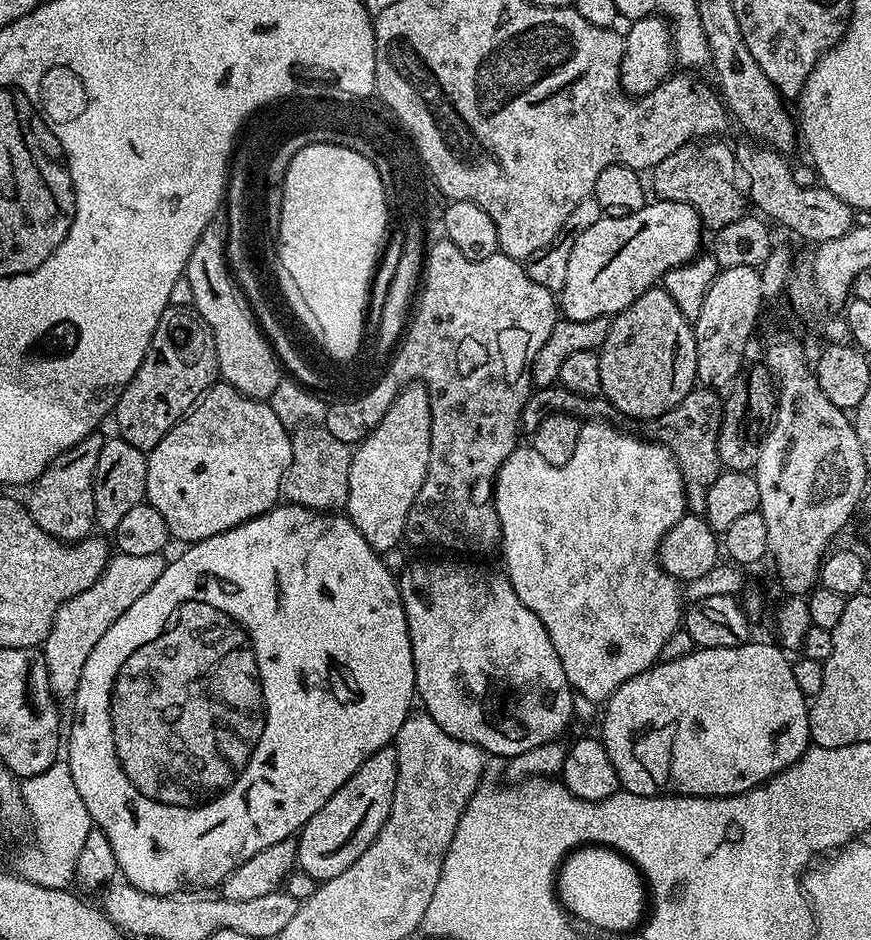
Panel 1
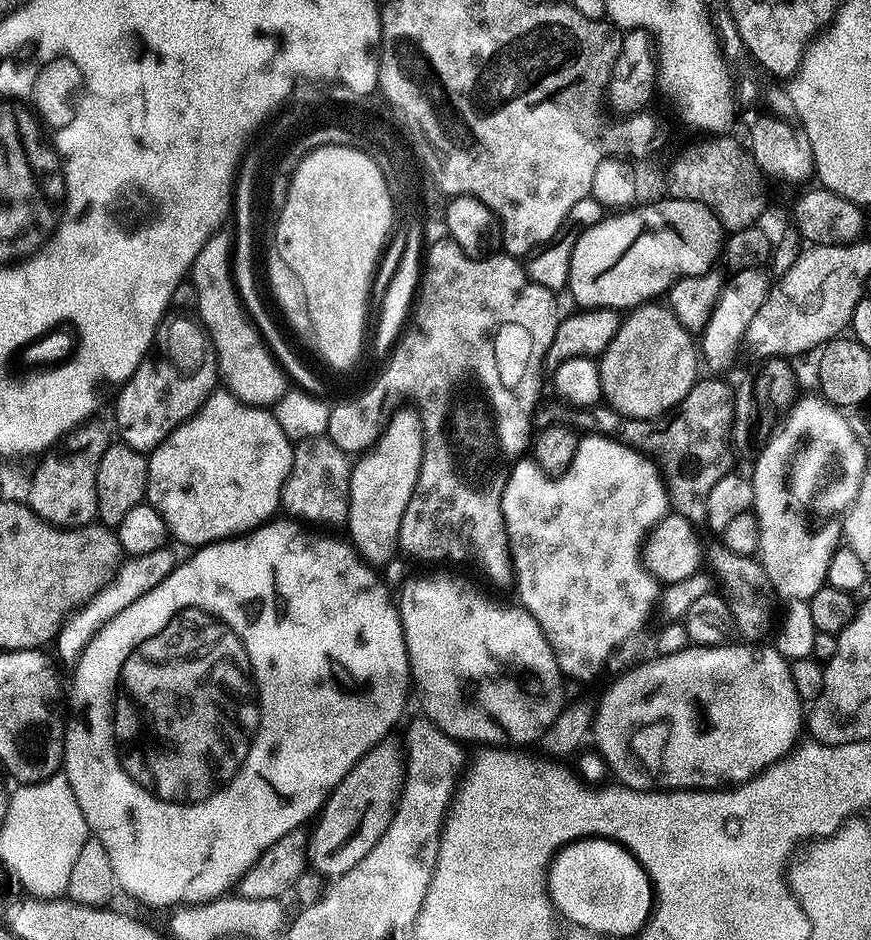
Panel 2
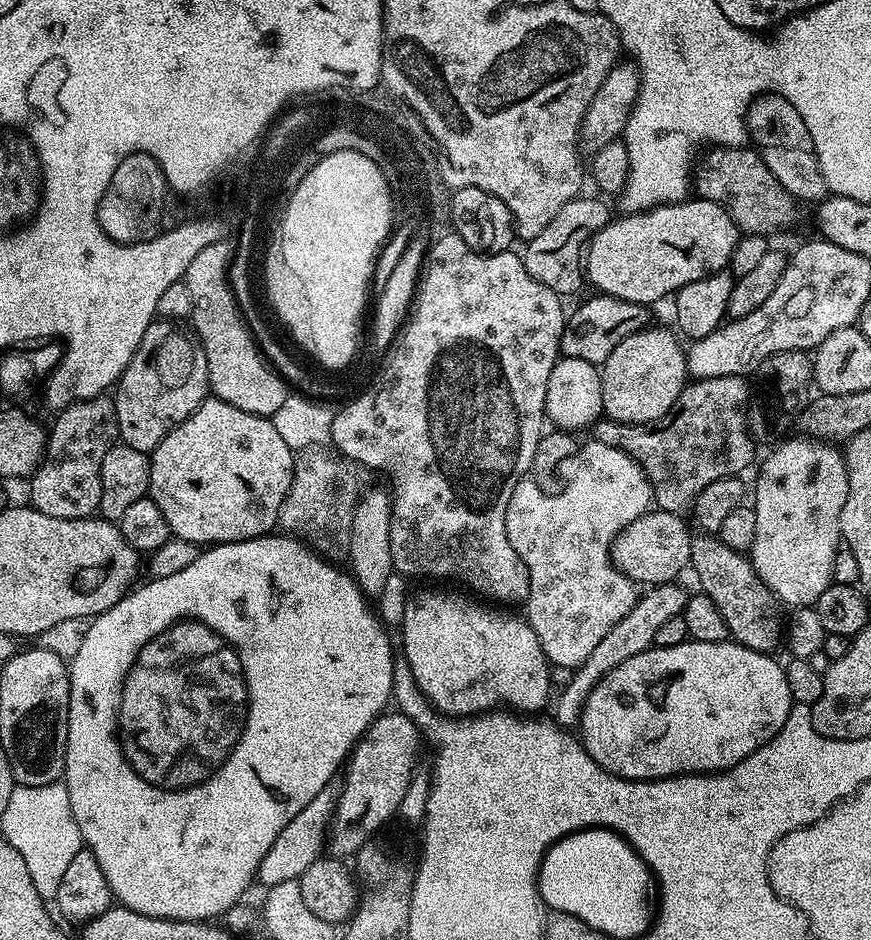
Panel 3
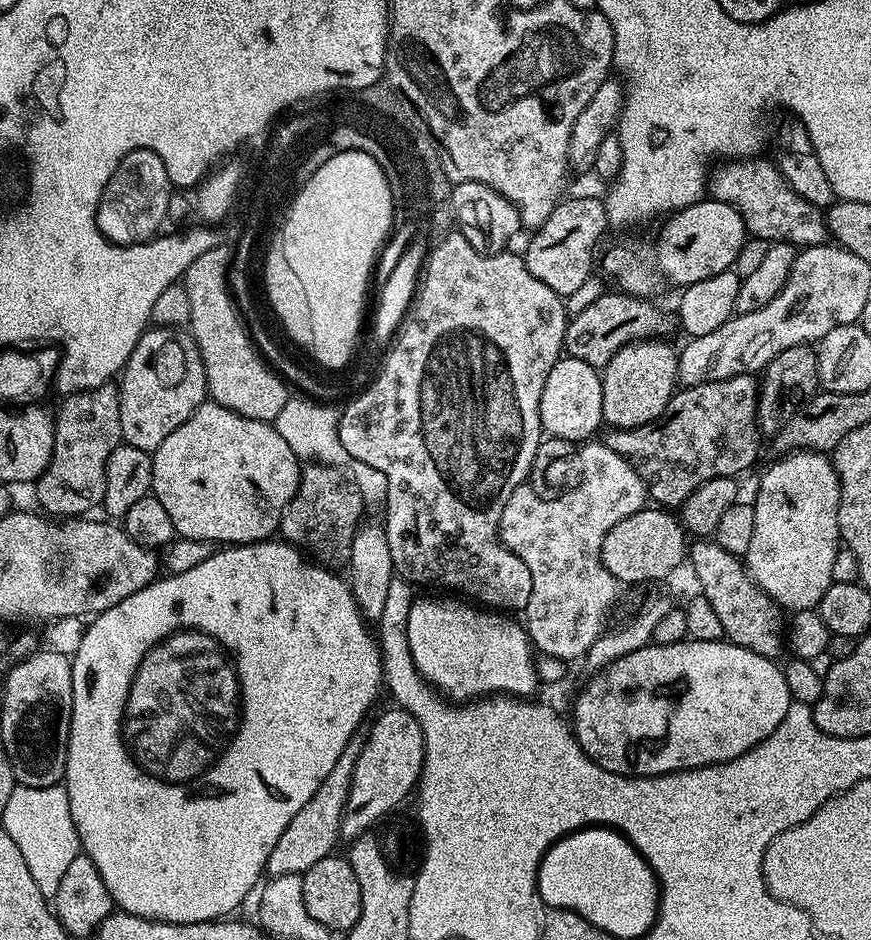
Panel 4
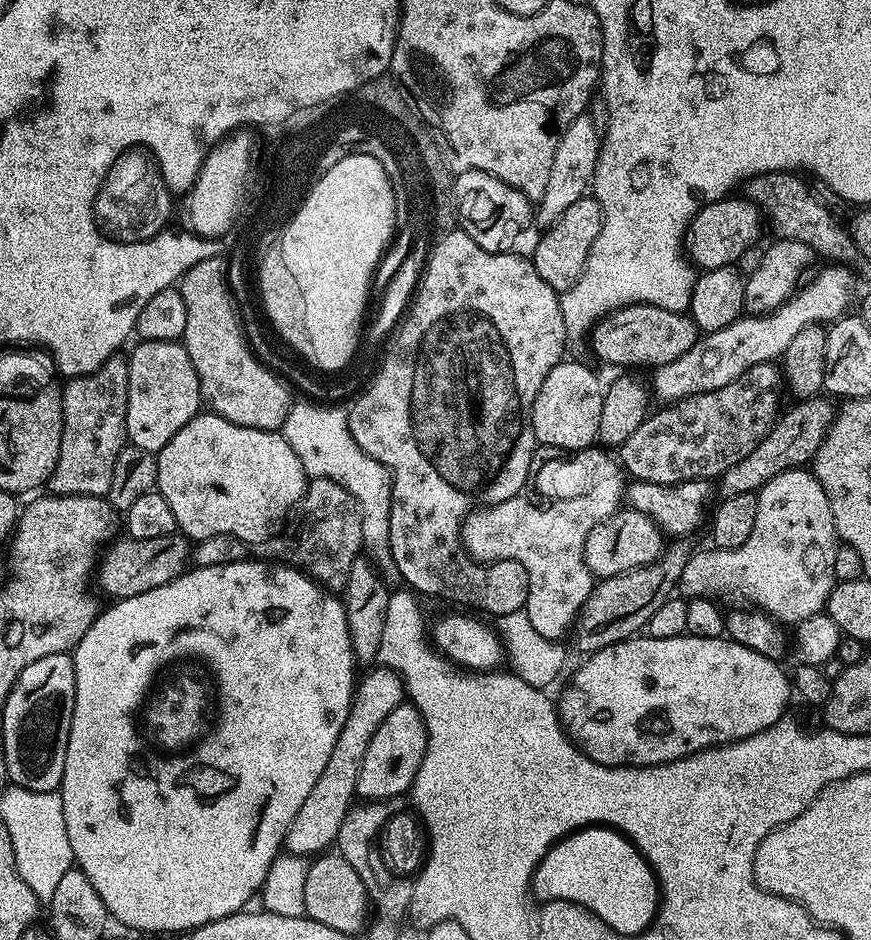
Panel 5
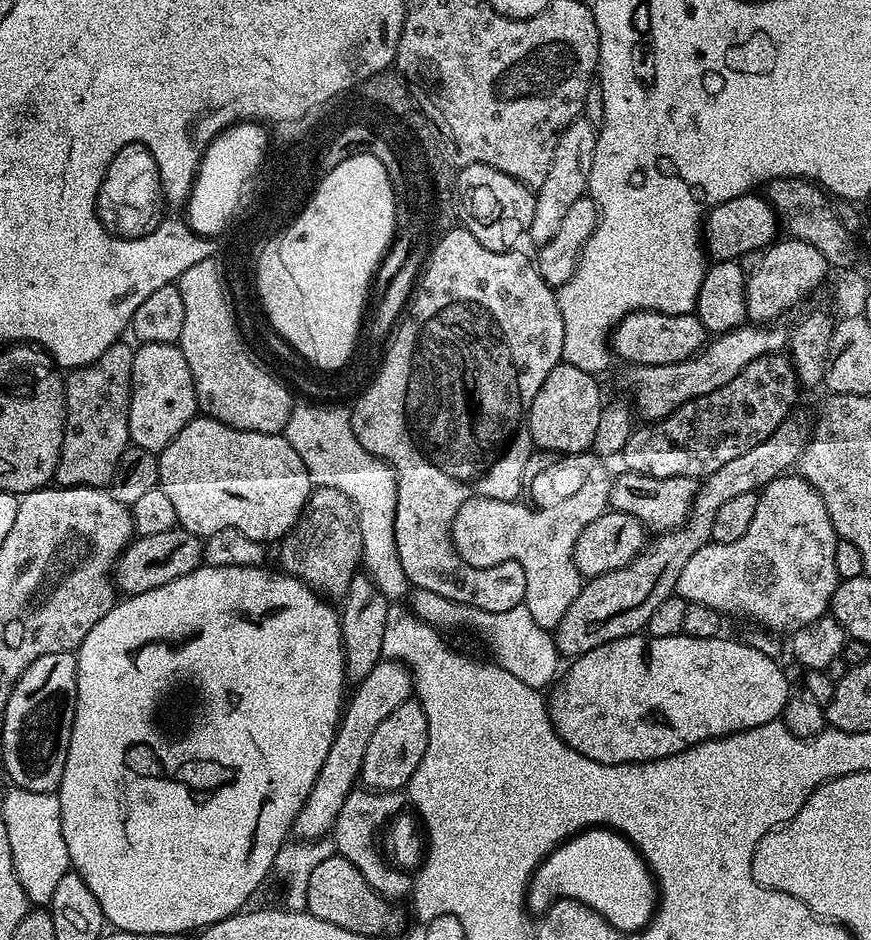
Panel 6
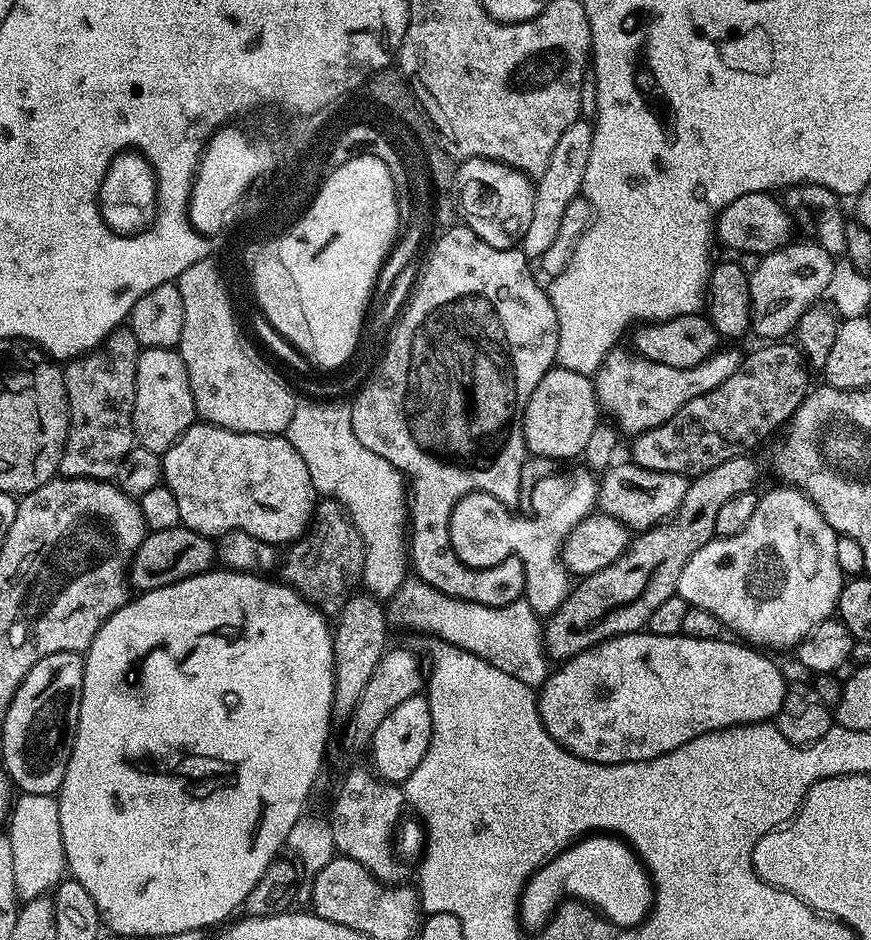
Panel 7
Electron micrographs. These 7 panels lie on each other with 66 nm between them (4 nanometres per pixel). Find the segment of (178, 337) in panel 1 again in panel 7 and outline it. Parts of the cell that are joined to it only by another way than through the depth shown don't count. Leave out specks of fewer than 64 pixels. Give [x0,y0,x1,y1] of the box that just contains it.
[132,348,197,452]

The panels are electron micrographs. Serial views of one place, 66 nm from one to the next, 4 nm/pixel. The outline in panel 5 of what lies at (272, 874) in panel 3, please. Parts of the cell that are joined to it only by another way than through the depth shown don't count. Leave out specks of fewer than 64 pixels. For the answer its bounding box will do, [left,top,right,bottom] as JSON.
[284,668,405,854]

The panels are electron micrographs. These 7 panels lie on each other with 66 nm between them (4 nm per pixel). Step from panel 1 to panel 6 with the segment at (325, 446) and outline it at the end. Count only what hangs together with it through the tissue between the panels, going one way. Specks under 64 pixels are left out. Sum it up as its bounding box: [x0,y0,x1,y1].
[278,488,364,601]

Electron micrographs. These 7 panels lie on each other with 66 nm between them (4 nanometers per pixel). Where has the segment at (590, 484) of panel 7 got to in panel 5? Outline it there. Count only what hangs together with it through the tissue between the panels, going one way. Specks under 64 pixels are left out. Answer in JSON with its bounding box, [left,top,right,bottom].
[462,462,626,642]

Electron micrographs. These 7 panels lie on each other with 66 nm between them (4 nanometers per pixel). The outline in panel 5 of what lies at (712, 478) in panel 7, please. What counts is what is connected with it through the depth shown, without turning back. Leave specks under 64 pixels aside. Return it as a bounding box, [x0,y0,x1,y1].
[574,394,838,654]

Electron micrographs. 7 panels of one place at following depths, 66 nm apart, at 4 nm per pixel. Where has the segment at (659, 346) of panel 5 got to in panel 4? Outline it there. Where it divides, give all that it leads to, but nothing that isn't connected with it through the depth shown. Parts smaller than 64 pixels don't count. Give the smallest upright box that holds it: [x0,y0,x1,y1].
[564,290,674,370]

